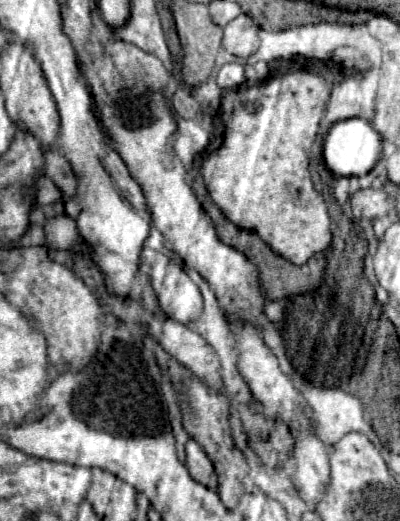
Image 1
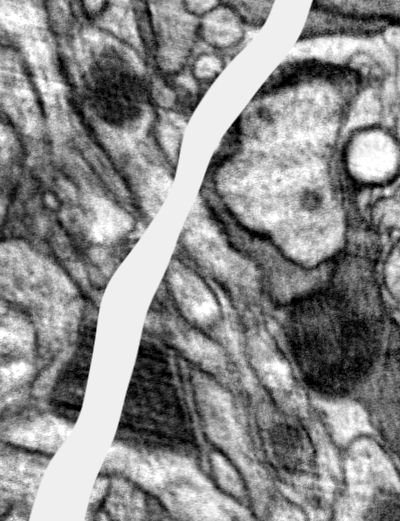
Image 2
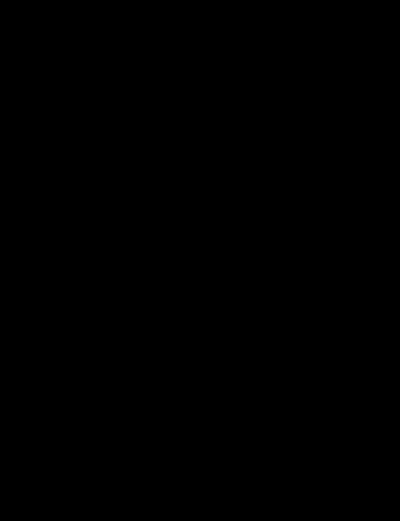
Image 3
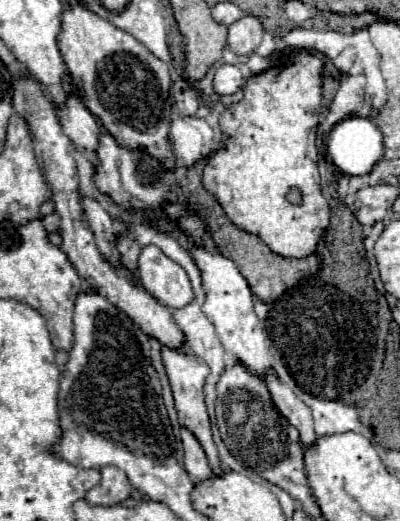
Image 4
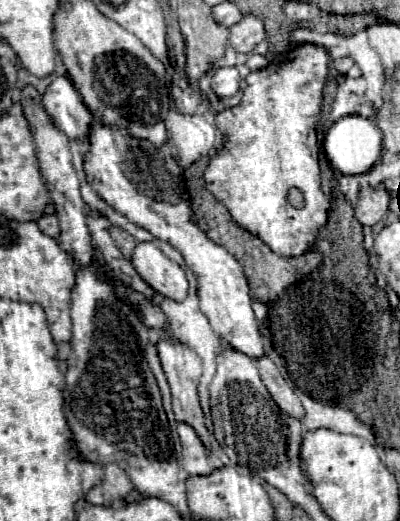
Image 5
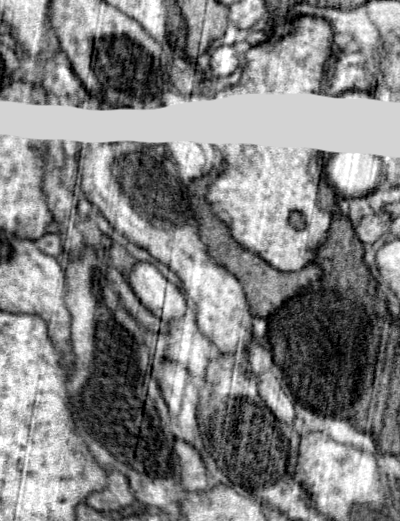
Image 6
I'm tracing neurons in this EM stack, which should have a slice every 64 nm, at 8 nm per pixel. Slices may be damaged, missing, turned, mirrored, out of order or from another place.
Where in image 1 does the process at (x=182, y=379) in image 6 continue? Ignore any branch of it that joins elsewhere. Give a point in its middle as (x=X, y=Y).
(x=208, y=416)

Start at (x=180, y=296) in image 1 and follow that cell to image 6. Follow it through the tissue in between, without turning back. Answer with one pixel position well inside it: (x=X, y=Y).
(x=146, y=281)

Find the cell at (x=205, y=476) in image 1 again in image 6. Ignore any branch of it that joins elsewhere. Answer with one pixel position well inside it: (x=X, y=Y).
(x=193, y=476)

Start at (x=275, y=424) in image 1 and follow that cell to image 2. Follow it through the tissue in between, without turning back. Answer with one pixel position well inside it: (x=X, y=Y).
(x=286, y=443)

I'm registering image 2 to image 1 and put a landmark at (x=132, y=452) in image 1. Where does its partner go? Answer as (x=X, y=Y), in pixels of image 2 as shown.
(x=145, y=458)

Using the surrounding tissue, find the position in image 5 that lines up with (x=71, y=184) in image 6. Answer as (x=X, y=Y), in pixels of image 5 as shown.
(x=71, y=166)

